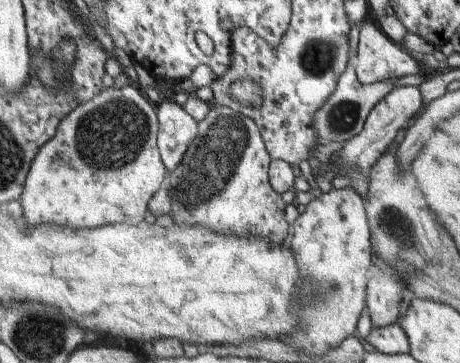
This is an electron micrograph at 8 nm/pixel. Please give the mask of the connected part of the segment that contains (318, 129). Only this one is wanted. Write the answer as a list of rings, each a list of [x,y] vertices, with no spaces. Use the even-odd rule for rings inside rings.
[[[362,18],[360,22],[351,27],[350,53],[347,70],[345,69],[341,78],[339,77],[333,94],[325,101],[325,104],[317,110],[316,115],[313,117],[312,129],[316,132],[319,143],[345,142],[357,136],[365,124],[369,111],[398,84],[399,79],[395,77],[389,77],[389,79],[371,84],[363,84],[357,78],[355,72],[356,48],[357,42],[359,42],[360,30],[366,22],[366,18]]]

